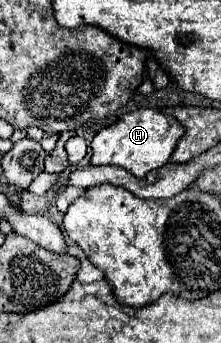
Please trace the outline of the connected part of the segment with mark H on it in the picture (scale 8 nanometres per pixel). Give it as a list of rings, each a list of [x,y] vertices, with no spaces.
[[[138,108],[134,112],[124,114],[118,122],[110,124],[108,128],[100,130],[92,140],[92,166],[106,166],[116,164],[120,168],[126,168],[138,178],[144,178],[150,170],[156,170],[164,166],[174,148],[176,142],[184,136],[184,126],[168,114],[156,110],[156,108]]]

